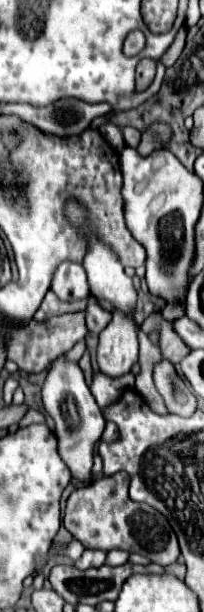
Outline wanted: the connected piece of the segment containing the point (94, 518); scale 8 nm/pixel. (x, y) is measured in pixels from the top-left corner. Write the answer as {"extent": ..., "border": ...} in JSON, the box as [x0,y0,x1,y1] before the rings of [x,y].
{"extent":[64,471,180,565],"border":[[[118,471],[110,477],[102,477],[92,485],[76,489],[66,501],[64,527],[86,547],[86,549],[122,549],[148,557],[158,565],[172,565],[180,557],[178,539],[166,517],[146,503],[136,503],[128,497],[130,477]]]}

